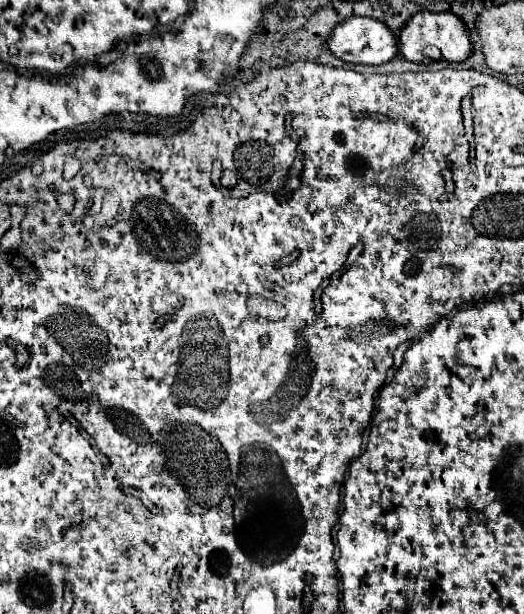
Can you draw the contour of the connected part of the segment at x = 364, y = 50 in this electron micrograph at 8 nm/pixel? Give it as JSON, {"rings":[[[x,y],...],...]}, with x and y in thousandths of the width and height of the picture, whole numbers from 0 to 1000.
{"rings":[[[666,28],[651,34],[651,41],[643,41],[628,54],[620,73],[643,96],[666,99],[666,103],[689,103],[689,106],[727,106],[761,90],[758,57],[742,44],[735,44],[735,37],[704,28]]]}

